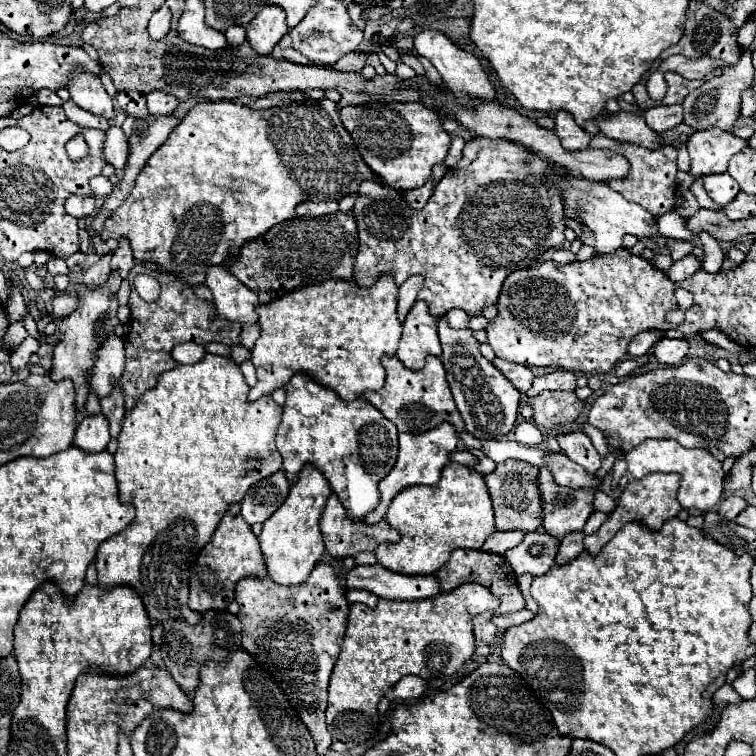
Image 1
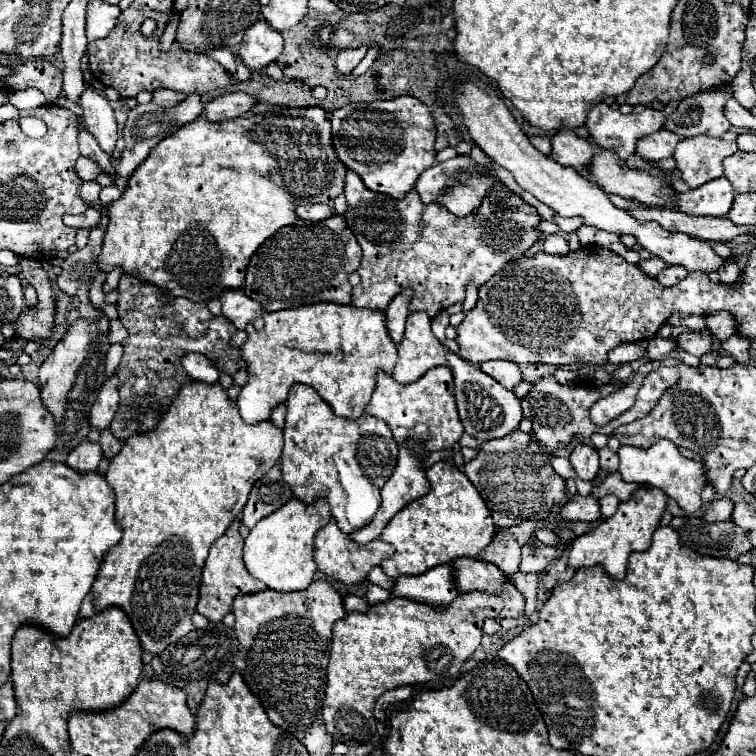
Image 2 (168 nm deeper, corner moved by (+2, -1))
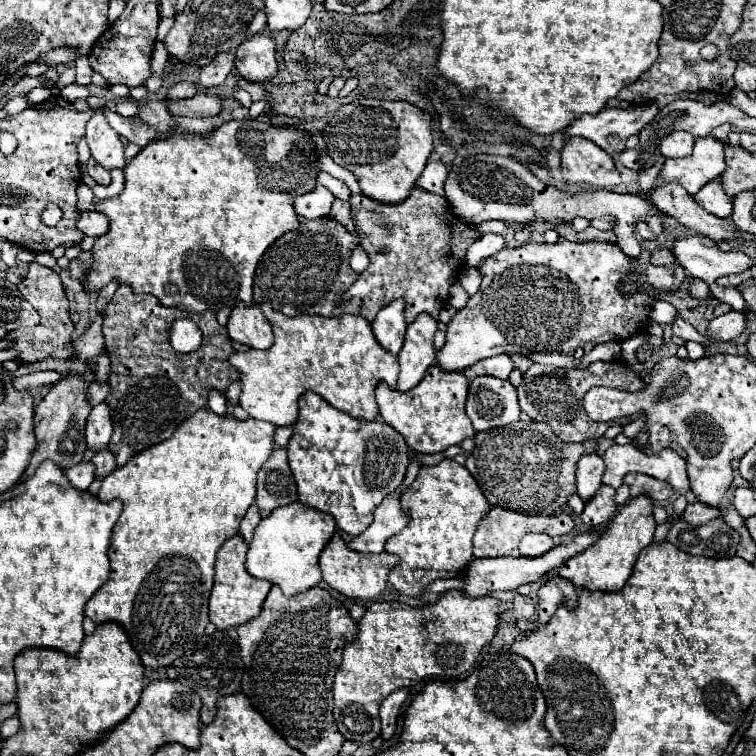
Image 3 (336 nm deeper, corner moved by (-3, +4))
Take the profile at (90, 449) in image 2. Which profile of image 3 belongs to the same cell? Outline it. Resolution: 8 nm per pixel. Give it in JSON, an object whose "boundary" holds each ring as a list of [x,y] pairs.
{"boundary":[[[84,460],[66,470],[68,480],[72,482],[72,486],[78,486],[78,490],[86,490],[92,484],[94,474],[96,474],[94,464],[92,462],[84,462]]]}

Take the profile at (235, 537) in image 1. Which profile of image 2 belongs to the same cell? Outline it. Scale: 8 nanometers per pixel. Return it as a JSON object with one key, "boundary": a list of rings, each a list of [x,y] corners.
{"boundary":[[[235,519],[229,529],[225,531],[223,537],[219,537],[211,551],[209,557],[205,561],[203,567],[203,579],[201,579],[201,589],[199,589],[199,603],[197,603],[197,613],[205,615],[209,621],[219,623],[227,613],[231,613],[233,609],[233,599],[237,595],[251,595],[251,593],[259,593],[263,589],[267,589],[263,585],[263,581],[257,581],[249,575],[249,571],[245,569],[243,563],[243,537],[239,535],[239,525],[241,521]]]}

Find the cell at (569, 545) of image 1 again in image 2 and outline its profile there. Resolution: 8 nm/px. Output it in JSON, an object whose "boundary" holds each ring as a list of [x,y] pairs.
{"boundary":[[[563,555],[563,557],[561,557],[557,563],[553,563],[553,565],[549,567],[549,571],[545,573],[545,579],[543,579],[545,591],[551,593],[559,583],[569,581],[569,579],[573,577],[573,573],[575,573],[575,571],[567,569],[567,555]]]}

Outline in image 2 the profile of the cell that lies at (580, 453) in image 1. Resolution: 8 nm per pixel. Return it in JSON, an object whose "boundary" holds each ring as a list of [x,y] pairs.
{"boundary":[[[577,445],[569,457],[573,469],[577,471],[577,477],[583,481],[591,481],[595,479],[597,471],[599,471],[599,455],[595,449],[591,449],[589,445]]]}

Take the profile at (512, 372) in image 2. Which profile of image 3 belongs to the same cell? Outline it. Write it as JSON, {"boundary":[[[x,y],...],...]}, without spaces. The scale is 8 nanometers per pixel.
{"boundary":[[[500,354],[500,356],[492,356],[492,358],[486,358],[486,360],[476,362],[474,366],[466,368],[464,374],[470,380],[476,378],[476,376],[482,376],[482,374],[490,374],[490,376],[496,376],[496,378],[506,380],[512,370],[514,370],[512,358],[508,354]]]}

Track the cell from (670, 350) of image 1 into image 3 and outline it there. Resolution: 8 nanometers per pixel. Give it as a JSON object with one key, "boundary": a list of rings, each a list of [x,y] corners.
{"boundary":[[[732,310],[724,316],[718,316],[718,318],[712,318],[710,324],[708,324],[708,336],[714,338],[714,340],[720,340],[720,342],[732,342],[736,340],[744,328],[746,328],[746,316]]]}

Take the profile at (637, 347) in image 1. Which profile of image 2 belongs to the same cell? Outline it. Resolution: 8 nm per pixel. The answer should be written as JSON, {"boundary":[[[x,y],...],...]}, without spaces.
{"boundary":[[[623,343],[623,345],[615,347],[615,351],[607,353],[607,363],[625,365],[625,363],[633,363],[633,361],[643,359],[643,355],[645,355],[645,351],[641,351],[637,347],[637,343]]]}

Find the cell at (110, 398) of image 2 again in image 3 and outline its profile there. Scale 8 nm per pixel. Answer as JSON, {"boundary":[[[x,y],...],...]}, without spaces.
{"boundary":[[[100,402],[92,408],[92,414],[88,416],[86,426],[86,438],[88,448],[102,450],[112,436],[112,420],[110,420],[110,406],[106,402]]]}

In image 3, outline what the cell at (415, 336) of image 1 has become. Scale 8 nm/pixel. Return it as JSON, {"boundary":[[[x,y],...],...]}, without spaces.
{"boundary":[[[418,314],[418,318],[408,324],[404,346],[398,354],[400,378],[398,390],[406,392],[414,388],[426,374],[426,370],[436,364],[438,350],[434,348],[434,334],[438,330],[438,320],[430,314]]]}

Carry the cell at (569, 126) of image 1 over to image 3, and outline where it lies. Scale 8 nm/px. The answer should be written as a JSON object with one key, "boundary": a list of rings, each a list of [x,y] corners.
{"boundary":[[[568,138],[560,150],[562,176],[568,184],[588,184],[592,188],[612,188],[620,184],[620,174],[600,146],[586,138]]]}

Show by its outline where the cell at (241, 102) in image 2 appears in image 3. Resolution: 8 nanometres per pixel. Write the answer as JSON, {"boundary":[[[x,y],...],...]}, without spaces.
{"boundary":[[[200,92],[190,100],[180,100],[180,102],[168,100],[168,106],[174,110],[175,116],[212,118],[222,112],[222,98]]]}

